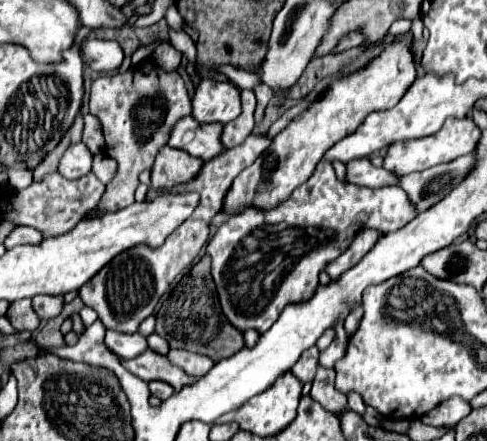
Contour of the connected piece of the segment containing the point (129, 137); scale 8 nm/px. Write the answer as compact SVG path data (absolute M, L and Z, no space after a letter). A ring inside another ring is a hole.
M152 65L150 71L132 69L118 73L114 77L98 77L90 87L90 113L102 123L102 133L106 141L106 153L118 163L118 169L106 191L96 205L96 213L104 215L134 203L134 191L138 187L138 175L154 165L160 147L166 145L172 125L190 115L190 97L184 81L176 71L166 73L162 67ZM134 119L134 127L132 127Z

